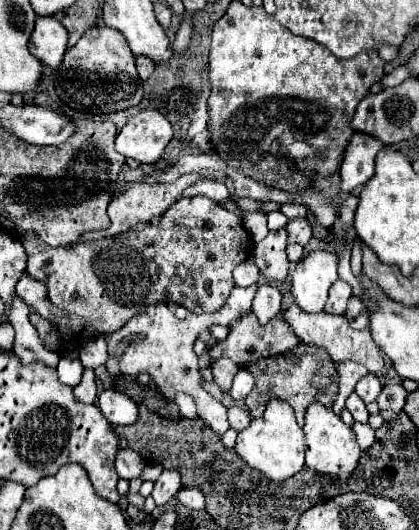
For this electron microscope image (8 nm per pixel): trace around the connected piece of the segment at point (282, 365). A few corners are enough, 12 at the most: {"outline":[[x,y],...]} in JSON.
{"outline":[[326,349],[248,365],[256,385],[246,397],[252,417],[272,399],[286,401],[298,425],[310,403],[332,407],[336,365]]}

